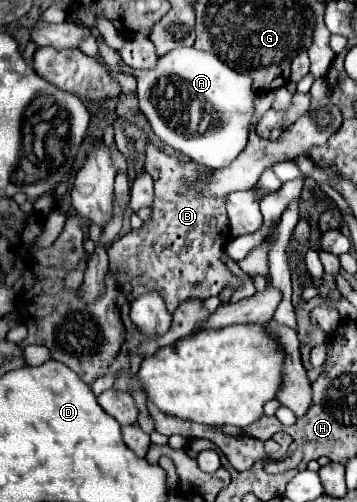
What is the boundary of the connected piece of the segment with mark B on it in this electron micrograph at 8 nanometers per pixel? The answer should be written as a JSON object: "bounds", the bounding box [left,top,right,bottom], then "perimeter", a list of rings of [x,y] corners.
{"bounds":[107,143,243,313],"perimeter":[[[147,143],[145,171],[155,181],[155,197],[151,205],[151,217],[141,229],[129,231],[119,241],[113,241],[107,249],[111,271],[123,267],[131,275],[131,283],[119,285],[129,301],[155,289],[163,295],[169,313],[187,299],[209,299],[219,295],[223,287],[241,289],[243,281],[223,265],[223,247],[229,243],[229,223],[225,213],[225,199],[203,199],[199,195],[183,193],[183,183],[205,173],[207,167],[195,161],[179,161],[165,155],[157,145]]]}

